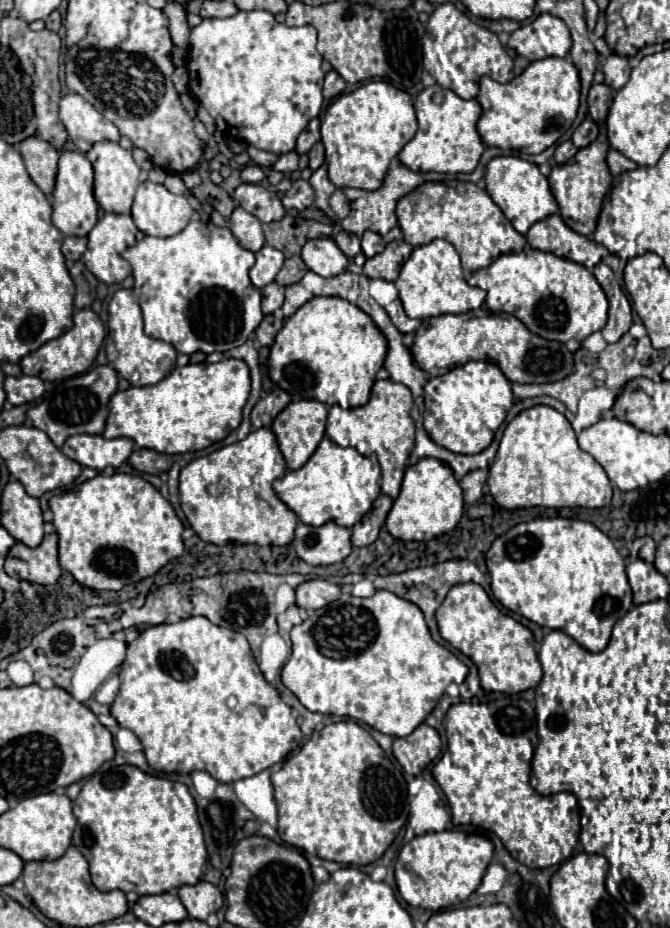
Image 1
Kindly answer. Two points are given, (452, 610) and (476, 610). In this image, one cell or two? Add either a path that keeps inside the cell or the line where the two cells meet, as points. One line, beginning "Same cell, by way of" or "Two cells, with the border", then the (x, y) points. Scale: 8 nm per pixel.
Same cell, by way of (462, 606)

